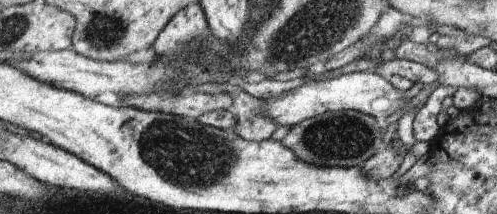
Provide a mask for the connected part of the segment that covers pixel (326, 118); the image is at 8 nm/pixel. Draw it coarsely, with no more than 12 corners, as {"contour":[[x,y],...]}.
{"contour":[[356,110],[306,118],[282,139],[314,165],[363,166],[382,122]]}

